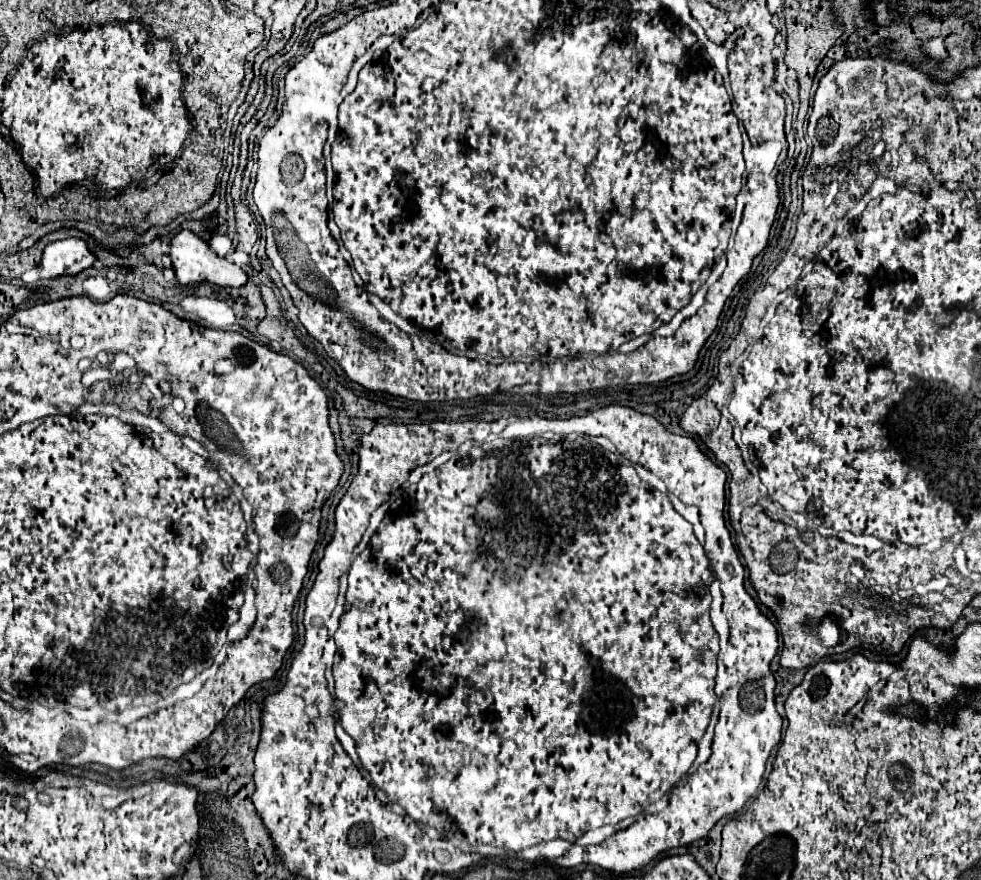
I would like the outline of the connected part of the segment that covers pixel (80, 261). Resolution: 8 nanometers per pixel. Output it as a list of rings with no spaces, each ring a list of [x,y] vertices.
[[[64,238],[50,242],[42,256],[42,274],[40,278],[54,278],[64,274],[78,274],[90,268],[98,258],[90,252],[88,244],[82,238]]]

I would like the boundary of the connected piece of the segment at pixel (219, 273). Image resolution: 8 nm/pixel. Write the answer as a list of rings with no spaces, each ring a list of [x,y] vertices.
[[[180,230],[172,242],[170,242],[170,258],[172,258],[172,268],[176,272],[176,280],[180,284],[200,284],[200,282],[210,282],[210,284],[216,284],[216,286],[244,286],[248,276],[246,272],[236,266],[234,262],[226,260],[226,258],[220,258],[218,254],[214,254],[210,250],[210,246],[200,238],[196,236],[194,232],[190,230]]]

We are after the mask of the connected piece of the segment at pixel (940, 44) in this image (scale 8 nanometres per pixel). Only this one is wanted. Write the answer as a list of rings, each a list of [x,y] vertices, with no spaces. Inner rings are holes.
[[[932,38],[924,44],[924,52],[928,52],[934,58],[946,58],[948,52],[944,50],[944,40],[942,38]]]

